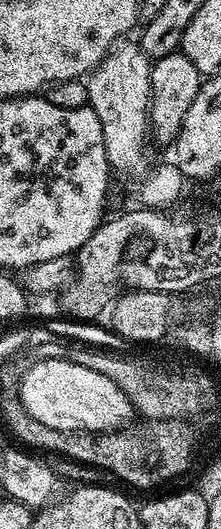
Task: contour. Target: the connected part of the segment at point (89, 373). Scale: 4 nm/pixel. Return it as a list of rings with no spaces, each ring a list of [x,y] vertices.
[[[47,358],[34,360],[19,381],[19,400],[25,412],[46,427],[80,433],[112,433],[134,420],[135,408],[107,376],[77,362]]]

